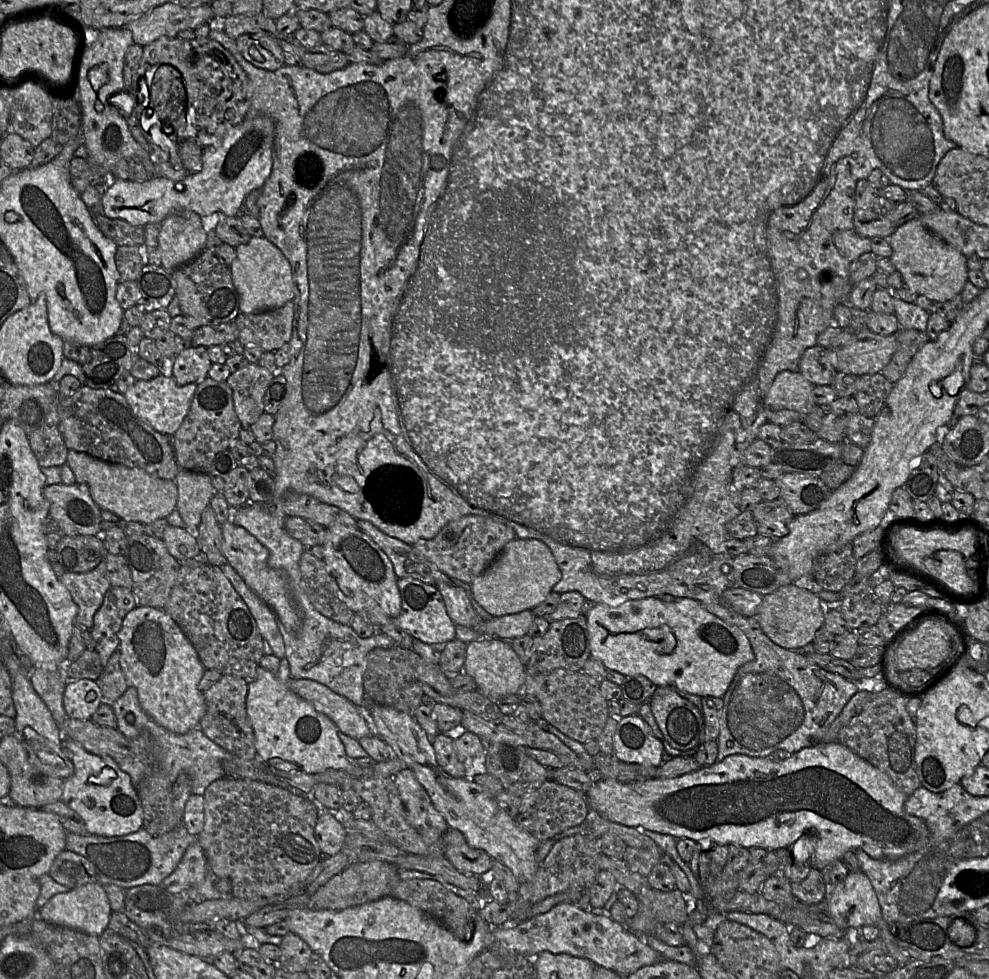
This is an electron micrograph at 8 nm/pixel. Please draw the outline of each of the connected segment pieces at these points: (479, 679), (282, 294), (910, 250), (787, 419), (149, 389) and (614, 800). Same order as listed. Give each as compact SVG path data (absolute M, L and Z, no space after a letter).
M481 638L467 643L463 672L472 677L477 690L492 701L521 693L526 681L526 669L511 642L499 638Z
M251 237L248 243L235 248L236 258L230 265L233 284L239 294L240 312L243 314L256 314L282 307L294 299L294 282L290 263L283 253L270 241L263 237Z
M919 218L898 226L889 237L889 242L893 249L889 259L909 290L936 302L946 302L961 294L968 281L967 257L935 236Z
M799 371L777 374L764 398L768 422L788 426L802 422L813 408L814 385Z
M159 375L151 380L136 380L135 383L132 386L130 386L123 395L127 400L129 406L133 410L133 412L141 420L149 424L157 432L171 437L172 443L172 436L178 430L184 418L189 412L191 401L194 396L196 388L196 383L178 386L175 379L172 376L166 377L164 375Z
M836 742L818 743L800 751L790 754L783 761L774 762L768 758L755 758L746 755L731 755L721 762L713 765L700 767L698 770L676 778L653 778L633 783L621 783L612 779L596 779L593 785L585 793L590 809L597 811L605 819L637 829L647 829L661 834L668 834L677 839L688 838L696 842L713 842L720 845L736 844L747 849L763 848L776 850L792 846L804 834L814 836L814 852L812 855L812 867L821 870L826 865L841 860L848 851L857 849L864 851L876 860L897 860L922 848L929 838L927 825L918 817L908 814L904 809L907 796L900 791L891 779L881 770L868 761L862 759L845 745Z

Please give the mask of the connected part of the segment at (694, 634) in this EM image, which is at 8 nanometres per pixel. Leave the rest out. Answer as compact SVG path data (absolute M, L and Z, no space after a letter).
M647 597L628 600L618 606L596 604L586 617L592 658L600 660L607 670L617 671L625 676L645 676L654 682L658 687L675 686L680 689L680 691L688 692L702 698L708 696L723 698L737 670L744 664L751 662L754 659L754 653L748 639L738 628L710 613L701 603L693 599L677 598L674 602L666 603L661 602L656 597Z

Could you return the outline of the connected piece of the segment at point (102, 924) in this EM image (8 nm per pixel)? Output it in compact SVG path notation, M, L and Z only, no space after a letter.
M96 881L70 889L66 893L54 895L41 909L38 909L36 918L40 918L46 923L100 937L108 927L111 913L110 903L103 885Z

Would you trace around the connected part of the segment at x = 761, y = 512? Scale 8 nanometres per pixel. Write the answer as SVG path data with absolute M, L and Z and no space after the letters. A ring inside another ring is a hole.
M781 499L762 501L752 510L757 532L772 539L780 539L789 533L794 514Z

